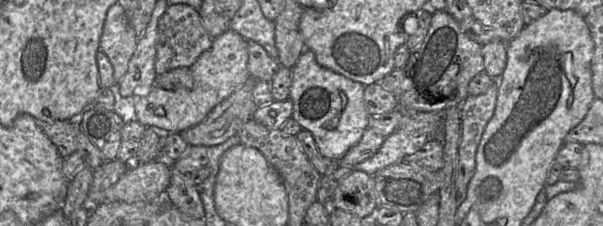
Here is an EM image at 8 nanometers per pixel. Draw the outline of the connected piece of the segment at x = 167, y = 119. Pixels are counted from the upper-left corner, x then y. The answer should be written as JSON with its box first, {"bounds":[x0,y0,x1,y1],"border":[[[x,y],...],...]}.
{"bounds":[133,28,250,133],"border":[[[228,28],[212,38],[212,45],[189,67],[194,85],[191,89],[166,90],[152,86],[145,96],[133,95],[137,121],[146,127],[155,126],[172,133],[184,132],[200,123],[212,109],[240,88],[250,77],[247,69],[248,41]]]}

